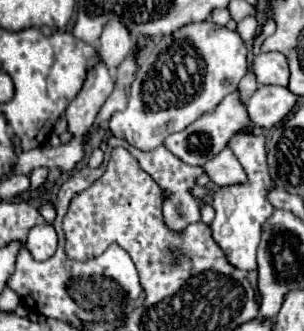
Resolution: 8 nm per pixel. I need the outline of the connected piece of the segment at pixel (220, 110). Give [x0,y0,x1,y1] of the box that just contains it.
[164,90,252,166]

